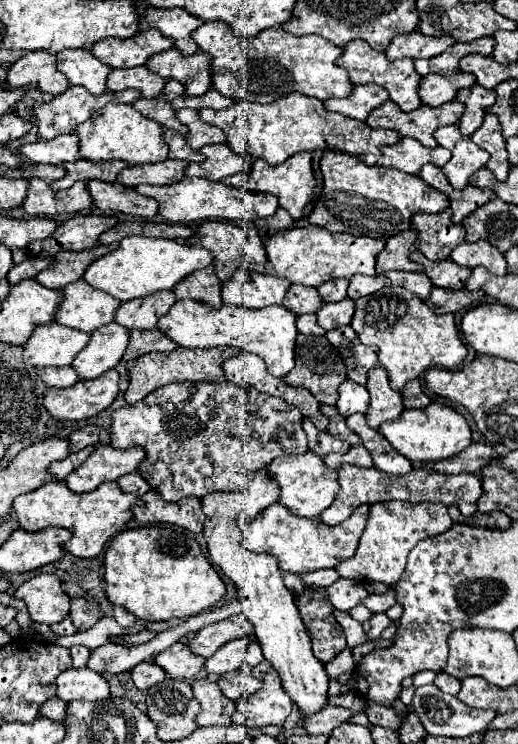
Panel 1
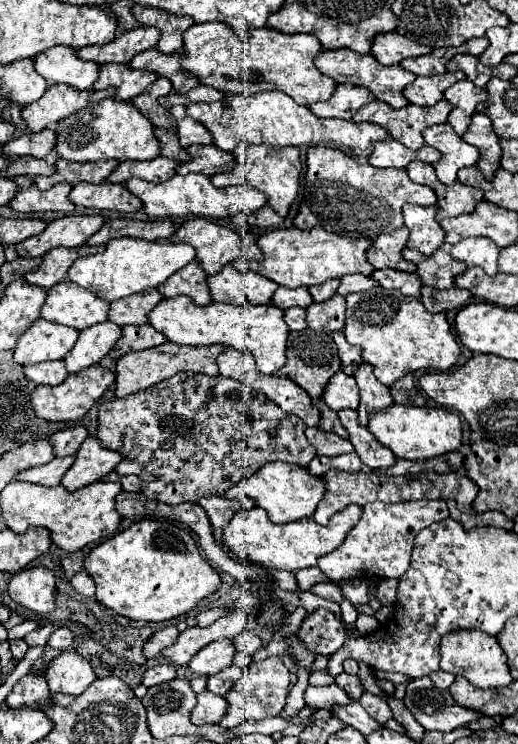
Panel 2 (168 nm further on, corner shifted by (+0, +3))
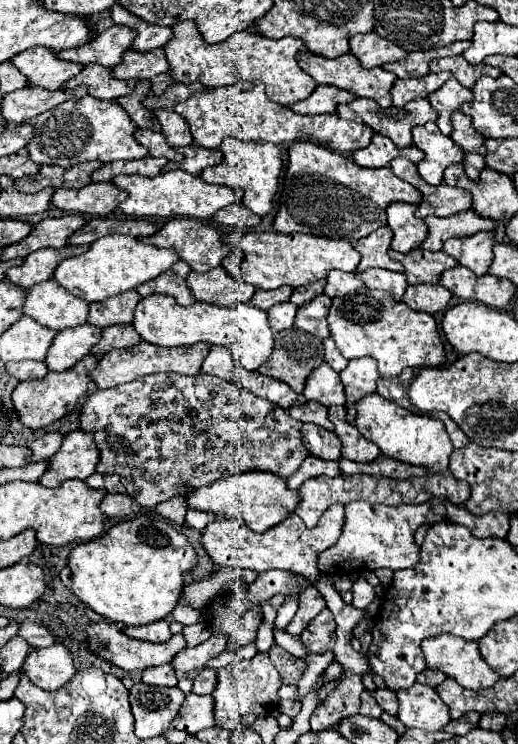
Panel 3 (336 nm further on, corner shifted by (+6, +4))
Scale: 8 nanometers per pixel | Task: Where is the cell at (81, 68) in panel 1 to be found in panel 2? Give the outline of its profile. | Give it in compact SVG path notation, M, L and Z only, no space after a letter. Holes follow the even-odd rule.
M51 47L35 57L35 69L49 85L65 83L75 89L91 89L99 77L99 65L79 59L73 47Z

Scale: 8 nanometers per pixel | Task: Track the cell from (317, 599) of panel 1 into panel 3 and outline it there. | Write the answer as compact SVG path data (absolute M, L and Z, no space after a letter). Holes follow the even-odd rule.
M327 608L311 620L309 628L301 634L301 642L311 654L327 652L335 646L335 620Z

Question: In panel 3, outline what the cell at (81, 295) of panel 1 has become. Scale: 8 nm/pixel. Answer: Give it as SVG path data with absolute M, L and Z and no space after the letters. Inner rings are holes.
M55 280L39 282L29 288L23 314L31 316L35 322L51 328L65 330L87 322L89 304L77 296L67 294Z

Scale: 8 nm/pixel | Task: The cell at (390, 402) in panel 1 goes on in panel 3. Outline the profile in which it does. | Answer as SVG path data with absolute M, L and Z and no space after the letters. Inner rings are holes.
M357 358L351 360L341 372L341 382L345 386L345 396L347 396L347 418L355 420L355 404L365 396L375 390L375 382L379 378L377 372L377 360L373 358Z

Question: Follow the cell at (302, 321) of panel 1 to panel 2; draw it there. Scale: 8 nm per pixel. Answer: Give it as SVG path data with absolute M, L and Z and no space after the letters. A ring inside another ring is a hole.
M303 307L287 309L285 311L285 323L289 325L291 331L303 331L303 329L307 329L307 311Z

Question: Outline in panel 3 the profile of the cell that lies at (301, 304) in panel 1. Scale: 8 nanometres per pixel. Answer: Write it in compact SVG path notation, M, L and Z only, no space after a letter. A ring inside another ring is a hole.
M281 286L281 288L277 288L277 290L257 290L257 292L253 294L251 302L253 302L257 308L261 308L261 310L269 310L271 306L275 306L275 304L279 304L279 302L289 300L291 292L293 292L293 288L289 288L289 286Z

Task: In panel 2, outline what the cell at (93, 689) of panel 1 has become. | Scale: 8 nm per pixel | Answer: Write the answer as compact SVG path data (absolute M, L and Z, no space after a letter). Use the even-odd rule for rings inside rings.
M67 651L47 665L47 683L51 693L81 695L97 679L91 663L77 651Z

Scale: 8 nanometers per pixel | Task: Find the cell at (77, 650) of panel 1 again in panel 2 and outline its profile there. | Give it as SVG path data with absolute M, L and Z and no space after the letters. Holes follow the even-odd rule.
M59 627L51 637L49 637L49 645L53 649L59 649L59 651L65 651L73 645L73 633L67 629L67 627Z

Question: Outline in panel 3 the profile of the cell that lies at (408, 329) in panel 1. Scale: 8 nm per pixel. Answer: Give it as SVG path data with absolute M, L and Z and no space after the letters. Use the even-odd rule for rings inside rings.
M361 288L345 298L333 298L327 322L339 352L347 360L361 356L375 358L383 378L397 376L403 368L431 368L445 364L445 350L433 316L411 310L405 302L395 302L387 292Z

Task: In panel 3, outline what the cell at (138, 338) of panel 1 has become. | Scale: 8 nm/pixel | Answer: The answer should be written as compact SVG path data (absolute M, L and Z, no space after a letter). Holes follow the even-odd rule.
M131 324L107 326L105 330L101 330L101 340L91 348L91 354L103 356L113 348L129 348L139 342L141 342L141 336L137 336L137 332Z

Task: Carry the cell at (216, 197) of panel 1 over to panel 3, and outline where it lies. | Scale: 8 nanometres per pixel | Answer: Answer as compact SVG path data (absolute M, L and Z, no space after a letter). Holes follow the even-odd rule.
M171 170L153 178L147 176L115 176L113 184L127 192L127 198L123 202L117 204L117 208L127 214L127 216L163 216L163 218L177 218L177 216L185 216L185 218L197 218L197 220L205 220L211 218L217 210L225 208L227 204L235 202L235 192L227 186L213 186L203 182L199 176L193 176L185 170Z

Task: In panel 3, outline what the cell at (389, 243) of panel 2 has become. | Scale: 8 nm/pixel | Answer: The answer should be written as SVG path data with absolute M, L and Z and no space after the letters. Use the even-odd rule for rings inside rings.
M383 226L375 232L371 232L365 238L359 238L353 248L361 254L361 262L357 272L367 270L367 268L385 268L385 270L393 270L393 272L401 272L401 262L391 260L387 250L391 244L393 232L389 226Z

